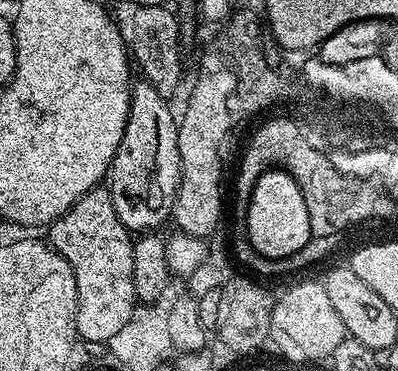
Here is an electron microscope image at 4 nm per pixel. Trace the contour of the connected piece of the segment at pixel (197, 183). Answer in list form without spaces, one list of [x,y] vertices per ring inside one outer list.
[[[201,67],[198,74],[184,116],[181,115],[177,123],[181,180],[173,221],[183,235],[205,239],[215,230],[222,216],[220,180],[226,172],[226,167],[222,165],[222,158],[226,154],[224,148],[230,144],[230,136],[224,132],[228,130],[226,98],[232,88],[232,72]]]

